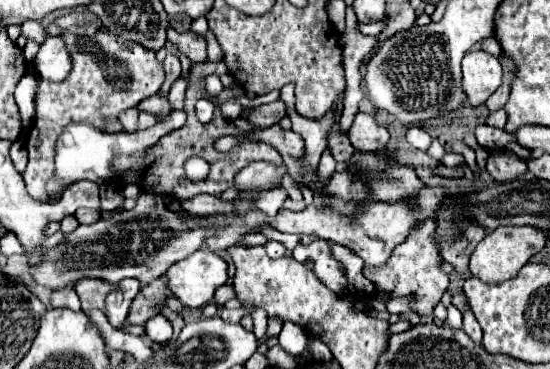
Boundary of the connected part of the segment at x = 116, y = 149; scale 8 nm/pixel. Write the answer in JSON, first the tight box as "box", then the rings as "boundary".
{"box":[48,111,186,197],"boundary":[[[172,111],[166,121],[150,127],[150,129],[144,129],[144,131],[138,131],[132,135],[120,131],[120,133],[106,133],[106,131],[100,131],[92,125],[86,125],[86,123],[70,123],[57,140],[55,147],[55,169],[52,179],[48,181],[48,197],[56,197],[60,191],[64,191],[66,187],[78,183],[78,181],[94,181],[98,185],[102,183],[108,183],[112,181],[112,177],[116,177],[116,173],[112,173],[112,159],[120,153],[136,153],[136,151],[144,151],[148,147],[152,147],[152,143],[156,143],[164,133],[170,133],[174,129],[178,129],[180,125],[184,125],[186,121],[186,115],[182,111]]]}

